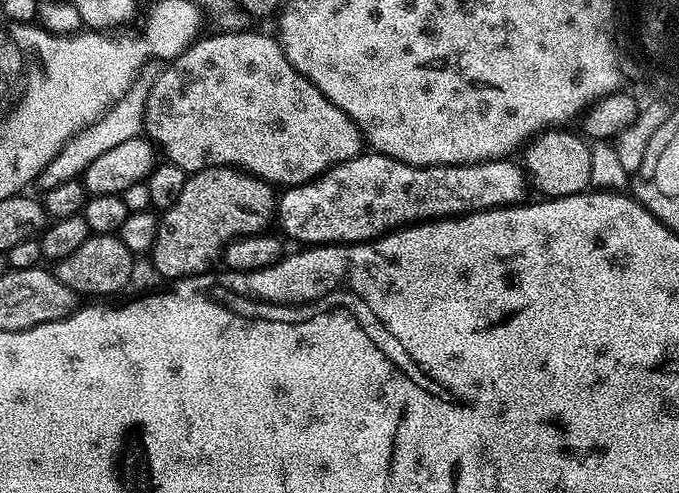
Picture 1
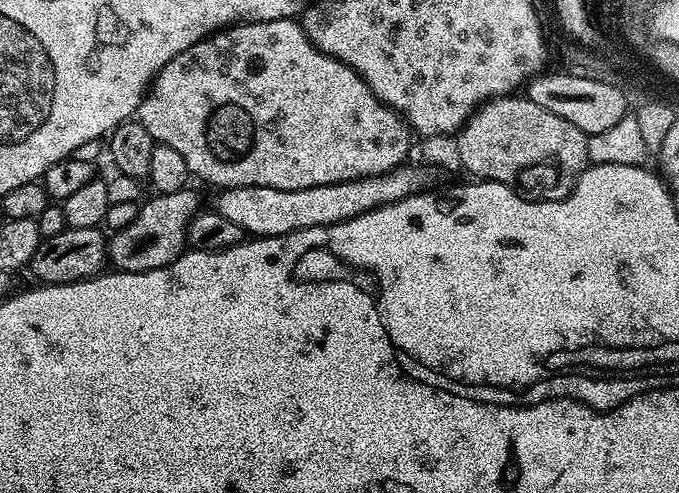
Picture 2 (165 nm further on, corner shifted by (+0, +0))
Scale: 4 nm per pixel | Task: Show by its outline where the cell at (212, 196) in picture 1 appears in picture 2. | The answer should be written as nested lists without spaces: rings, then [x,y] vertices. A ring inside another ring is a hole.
[[[191,187],[183,188],[180,192],[174,194],[153,195],[153,200],[145,199],[139,205],[137,217],[129,225],[122,226],[121,229],[113,231],[108,240],[108,258],[113,269],[122,272],[145,272],[146,270],[158,270],[165,268],[167,264],[174,263],[188,244],[188,229],[195,216],[201,211],[200,196],[192,192]]]

